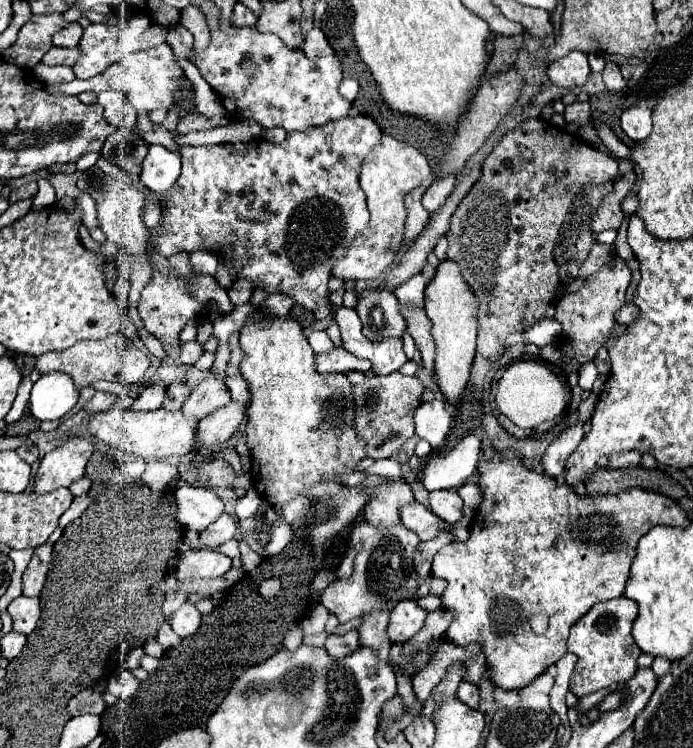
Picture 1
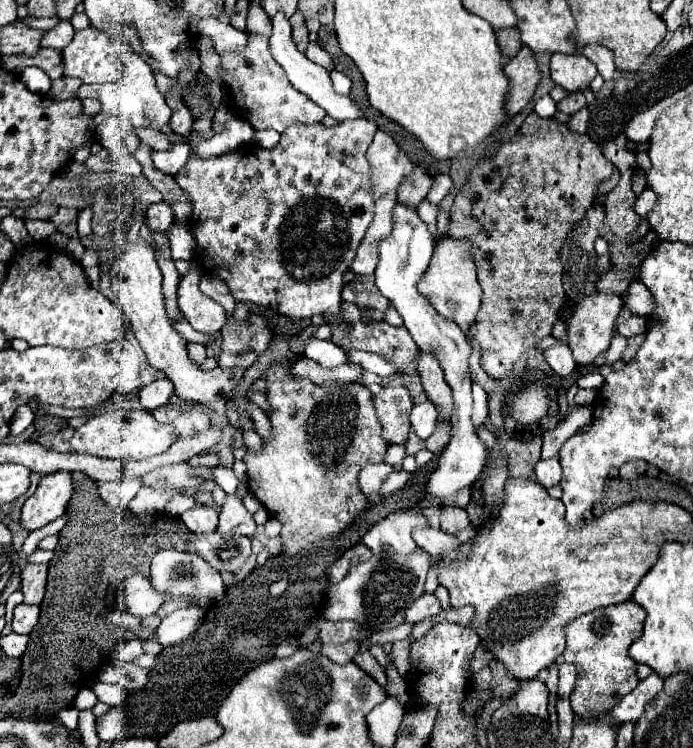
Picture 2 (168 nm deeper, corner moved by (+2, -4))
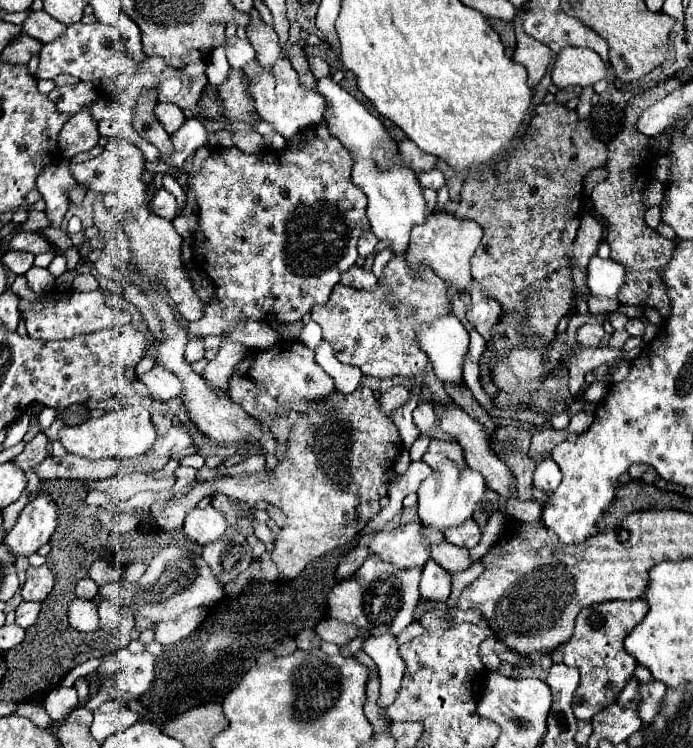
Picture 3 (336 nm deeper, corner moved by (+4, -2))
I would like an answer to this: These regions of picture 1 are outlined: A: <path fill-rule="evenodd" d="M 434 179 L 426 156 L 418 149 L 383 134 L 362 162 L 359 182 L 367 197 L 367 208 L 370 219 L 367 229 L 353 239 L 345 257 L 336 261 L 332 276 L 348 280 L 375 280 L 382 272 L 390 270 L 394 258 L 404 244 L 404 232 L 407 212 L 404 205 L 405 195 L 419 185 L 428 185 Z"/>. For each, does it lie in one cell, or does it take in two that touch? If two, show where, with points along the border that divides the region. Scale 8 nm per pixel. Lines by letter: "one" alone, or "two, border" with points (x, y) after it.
A: one

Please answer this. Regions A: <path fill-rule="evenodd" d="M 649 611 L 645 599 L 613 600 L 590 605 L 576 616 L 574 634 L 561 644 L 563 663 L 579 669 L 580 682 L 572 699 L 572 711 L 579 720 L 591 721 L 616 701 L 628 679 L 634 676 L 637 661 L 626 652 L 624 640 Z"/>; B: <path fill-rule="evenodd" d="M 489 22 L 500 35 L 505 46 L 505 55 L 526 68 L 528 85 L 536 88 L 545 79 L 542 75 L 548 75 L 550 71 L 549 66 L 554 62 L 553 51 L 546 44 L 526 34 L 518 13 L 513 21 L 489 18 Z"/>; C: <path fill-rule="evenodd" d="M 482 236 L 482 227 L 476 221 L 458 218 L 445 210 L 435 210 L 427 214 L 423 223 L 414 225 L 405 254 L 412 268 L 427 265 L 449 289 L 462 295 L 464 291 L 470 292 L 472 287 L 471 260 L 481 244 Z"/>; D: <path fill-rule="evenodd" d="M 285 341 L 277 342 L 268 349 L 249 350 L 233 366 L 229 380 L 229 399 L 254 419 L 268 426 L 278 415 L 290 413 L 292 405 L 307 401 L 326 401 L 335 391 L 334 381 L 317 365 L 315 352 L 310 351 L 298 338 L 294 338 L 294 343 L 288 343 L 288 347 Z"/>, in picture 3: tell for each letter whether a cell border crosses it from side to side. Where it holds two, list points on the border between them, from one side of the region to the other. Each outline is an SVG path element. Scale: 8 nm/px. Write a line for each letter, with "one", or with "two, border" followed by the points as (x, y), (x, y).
A: one
B: two, border (513, 21), (515, 36), (513, 57)
C: one
D: one

